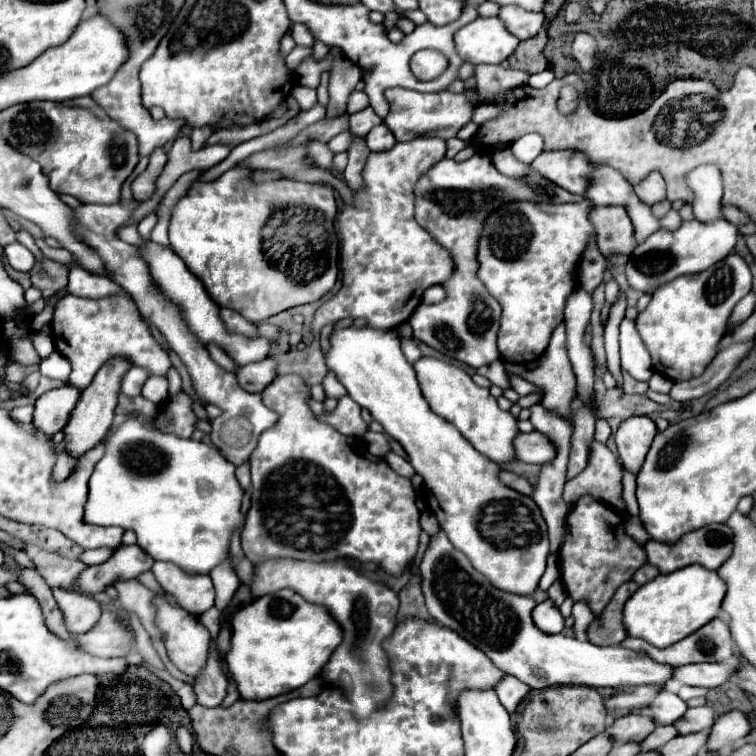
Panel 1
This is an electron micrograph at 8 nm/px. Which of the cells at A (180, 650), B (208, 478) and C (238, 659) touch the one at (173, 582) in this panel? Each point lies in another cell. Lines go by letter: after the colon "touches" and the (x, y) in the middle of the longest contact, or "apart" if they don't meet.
A: touches (188, 611)
B: touches (181, 568)
C: apart

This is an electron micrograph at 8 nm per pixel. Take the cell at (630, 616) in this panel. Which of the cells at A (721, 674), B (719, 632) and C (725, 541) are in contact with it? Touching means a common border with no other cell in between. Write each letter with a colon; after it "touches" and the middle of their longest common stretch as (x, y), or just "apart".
A: apart
B: touches (675, 642)
C: touches (690, 564)

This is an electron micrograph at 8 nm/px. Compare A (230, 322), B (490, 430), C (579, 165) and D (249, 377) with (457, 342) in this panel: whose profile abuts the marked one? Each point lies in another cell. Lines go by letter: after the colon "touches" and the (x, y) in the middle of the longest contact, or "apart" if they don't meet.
A: apart
B: touches (451, 359)
C: touches (556, 183)
D: apart

